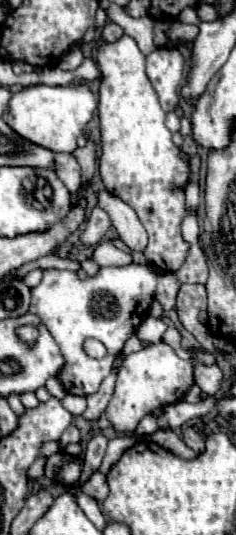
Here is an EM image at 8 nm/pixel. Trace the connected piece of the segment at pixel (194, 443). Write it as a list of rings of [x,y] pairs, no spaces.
[[[188,427],[188,429],[184,431],[182,439],[184,439],[184,443],[186,443],[190,449],[194,449],[196,453],[202,453],[202,449],[204,449],[204,439],[202,439],[194,429]]]

